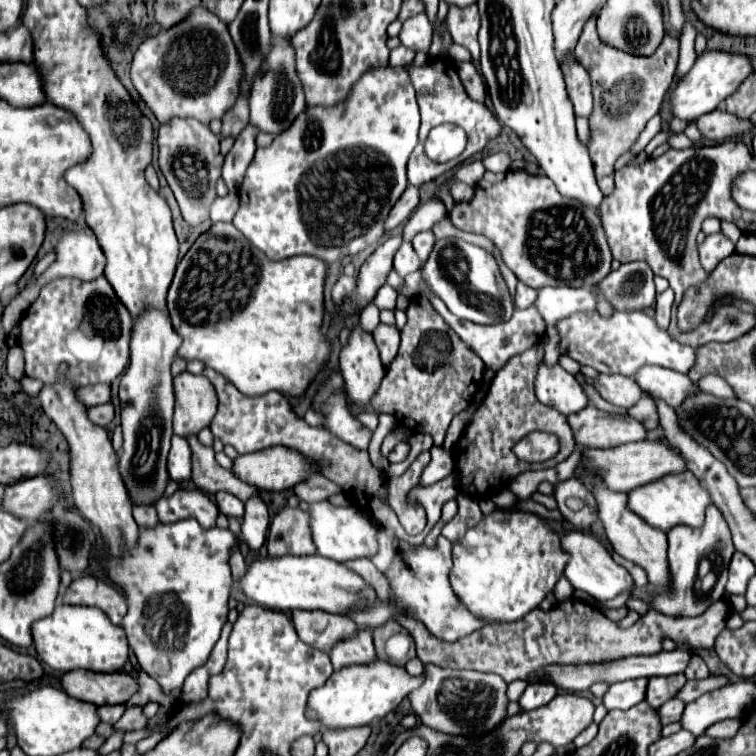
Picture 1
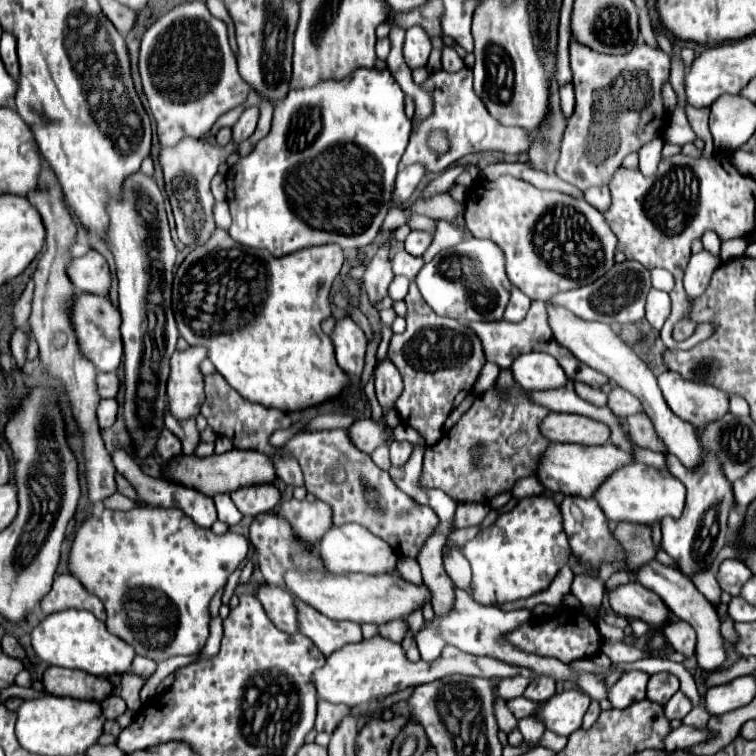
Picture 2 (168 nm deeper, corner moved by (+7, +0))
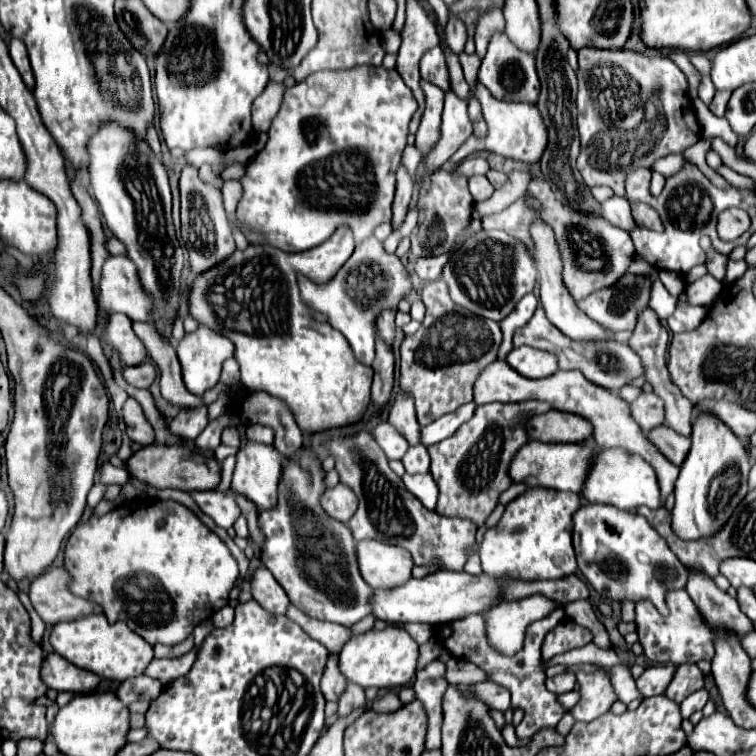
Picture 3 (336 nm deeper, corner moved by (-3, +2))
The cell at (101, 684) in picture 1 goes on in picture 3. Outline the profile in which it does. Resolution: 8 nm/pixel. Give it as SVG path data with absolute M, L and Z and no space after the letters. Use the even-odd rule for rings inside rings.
M51 652L41 664L41 680L47 688L67 690L73 694L85 694L97 688L99 676L77 668L57 652Z

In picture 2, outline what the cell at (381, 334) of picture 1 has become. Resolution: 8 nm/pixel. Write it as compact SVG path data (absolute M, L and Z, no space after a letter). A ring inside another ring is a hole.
M387 356L375 366L375 392L383 410L393 408L393 400L397 400L397 394L401 394L401 374Z

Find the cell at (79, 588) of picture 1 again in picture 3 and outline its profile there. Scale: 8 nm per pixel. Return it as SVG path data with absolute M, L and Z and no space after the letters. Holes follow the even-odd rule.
M51 566L41 576L31 580L29 600L47 626L71 622L101 610L95 602L71 594L67 590L67 580L69 574L57 566Z

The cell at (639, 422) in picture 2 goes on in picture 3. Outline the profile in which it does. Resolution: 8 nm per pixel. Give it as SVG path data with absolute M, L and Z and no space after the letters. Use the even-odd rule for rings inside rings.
M665 424L659 426L659 430L651 430L647 432L649 440L661 450L661 454L665 454L667 460L671 460L675 466L681 466L683 460L687 458L691 440L683 438L681 434L675 434L671 428L667 428Z

